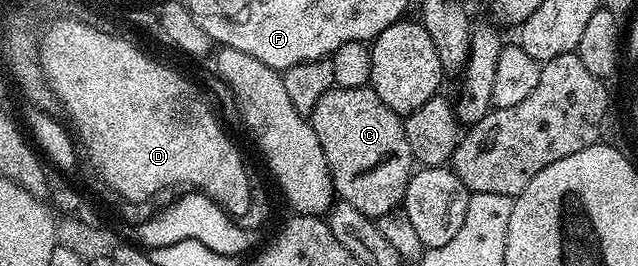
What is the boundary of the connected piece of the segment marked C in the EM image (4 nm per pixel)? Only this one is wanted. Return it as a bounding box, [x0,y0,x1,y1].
[308,86,416,220]

